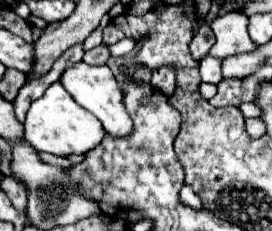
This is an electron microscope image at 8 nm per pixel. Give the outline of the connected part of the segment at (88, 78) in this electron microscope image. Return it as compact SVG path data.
M79 61L77 65L65 69L63 77L61 77L61 85L71 93L71 97L85 107L87 111L91 111L101 123L103 129L113 135L113 137L129 137L129 133L133 131L133 121L123 105L123 93L111 73L111 69L107 65L95 67L95 65L87 65L83 61Z

